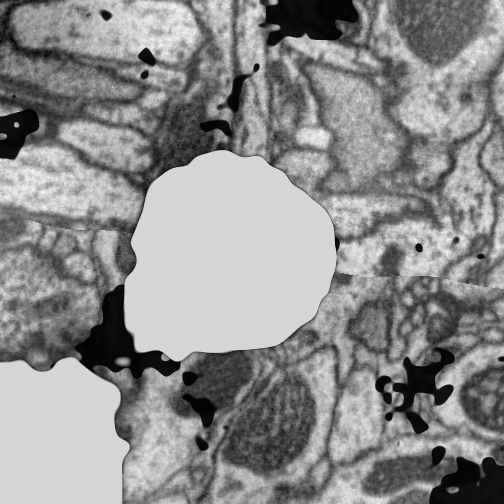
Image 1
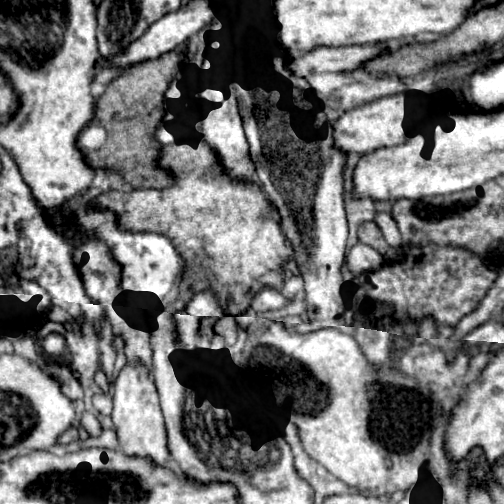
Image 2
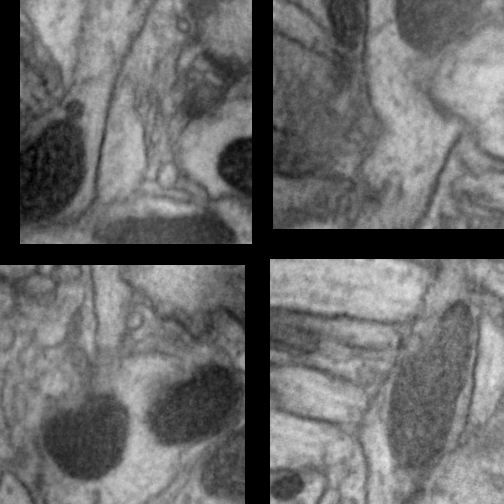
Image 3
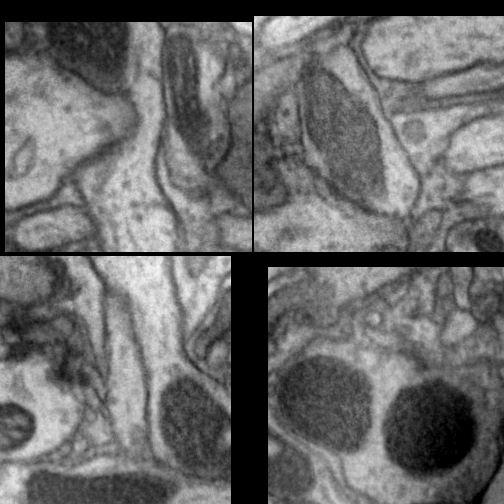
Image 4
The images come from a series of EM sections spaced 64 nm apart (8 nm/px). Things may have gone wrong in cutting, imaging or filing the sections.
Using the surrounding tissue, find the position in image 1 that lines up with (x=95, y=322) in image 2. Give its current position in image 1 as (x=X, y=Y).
(x=394, y=309)

